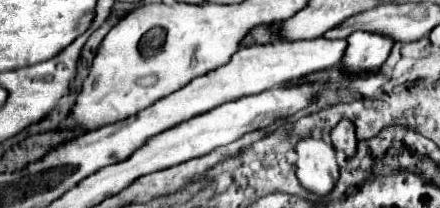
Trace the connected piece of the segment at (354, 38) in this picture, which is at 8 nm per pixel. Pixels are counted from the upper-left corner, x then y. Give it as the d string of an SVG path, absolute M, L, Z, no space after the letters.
M353 32L341 60L345 74L377 72L391 52L393 42L387 36L371 32Z

